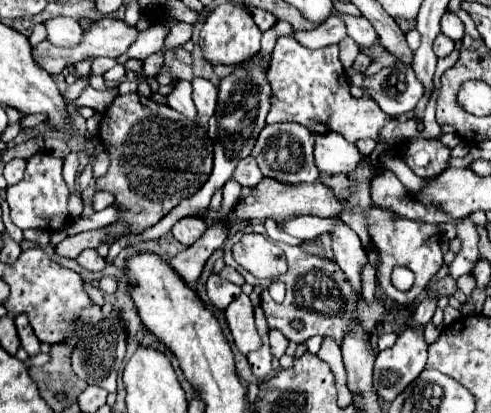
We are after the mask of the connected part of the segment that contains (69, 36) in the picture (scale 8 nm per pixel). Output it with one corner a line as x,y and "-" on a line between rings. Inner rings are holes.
56,17
46,21
46,29
48,29
48,41
56,47
74,47
82,41
84,35
78,21
68,17

